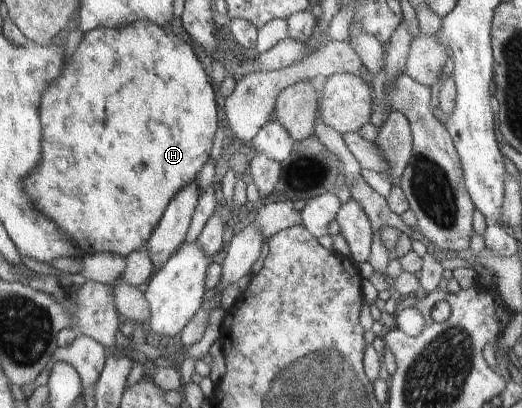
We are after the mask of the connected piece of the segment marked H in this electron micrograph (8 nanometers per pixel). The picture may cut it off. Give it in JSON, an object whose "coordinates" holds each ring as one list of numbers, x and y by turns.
{"coordinates":[[140,20,119,28,96,28,84,33,71,61,62,66,60,75,48,85,40,98,39,120,42,128,40,142,42,157,36,169,32,170,22,183,25,196,28,196,32,207,50,223,53,223,53,226,64,232,64,235,68,236,68,239,77,248,80,248,83,256,110,252,126,259,127,255,141,250,159,224,172,198,184,186,195,181,196,176,210,158,219,119,217,119,215,89,209,80,203,63,193,49,193,43,189,43,183,37,174,35,169,30,149,21]]}

